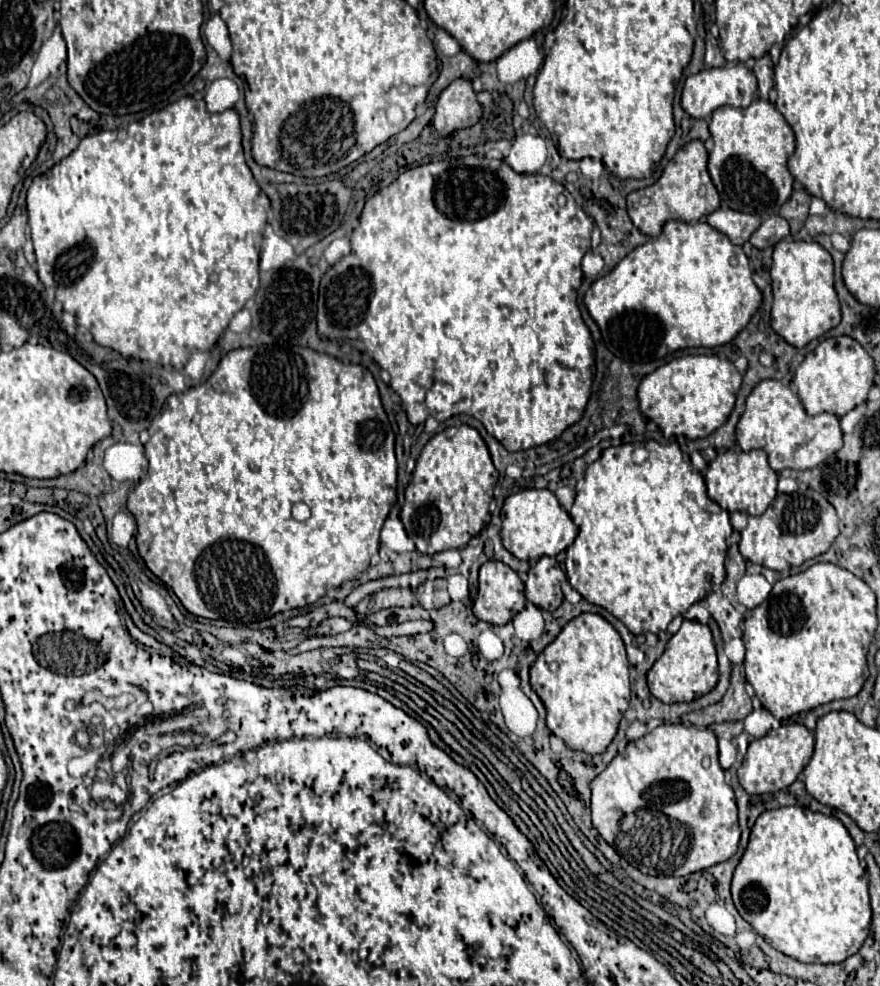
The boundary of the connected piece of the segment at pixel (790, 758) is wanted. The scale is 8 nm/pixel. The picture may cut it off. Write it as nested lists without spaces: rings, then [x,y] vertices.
[[[788,724],[776,730],[770,730],[764,738],[752,740],[744,756],[742,766],[738,768],[738,780],[748,794],[766,794],[788,788],[804,766],[810,762],[814,752],[814,736],[804,724]]]

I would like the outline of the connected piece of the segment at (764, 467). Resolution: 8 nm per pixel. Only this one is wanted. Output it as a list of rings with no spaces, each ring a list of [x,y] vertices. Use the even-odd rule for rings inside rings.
[[[724,450],[708,464],[704,480],[708,496],[724,510],[760,516],[776,498],[778,474],[770,468],[768,456],[762,450],[750,450],[746,454],[738,450]]]

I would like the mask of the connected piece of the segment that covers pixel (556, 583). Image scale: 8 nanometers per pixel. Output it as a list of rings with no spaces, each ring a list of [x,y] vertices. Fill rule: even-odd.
[[[544,556],[528,572],[526,598],[538,608],[554,612],[564,600],[564,594],[560,588],[562,580],[566,580],[566,574],[558,566],[556,558]]]

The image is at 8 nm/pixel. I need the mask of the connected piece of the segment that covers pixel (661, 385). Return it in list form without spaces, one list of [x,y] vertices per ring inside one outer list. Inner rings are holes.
[[[684,356],[660,366],[642,380],[638,388],[640,412],[646,418],[654,420],[666,438],[704,438],[726,422],[726,416],[730,416],[734,408],[740,384],[742,374],[728,358]]]

